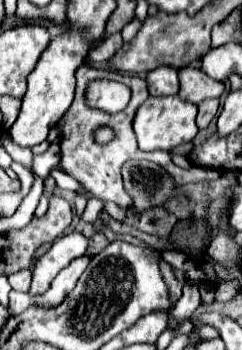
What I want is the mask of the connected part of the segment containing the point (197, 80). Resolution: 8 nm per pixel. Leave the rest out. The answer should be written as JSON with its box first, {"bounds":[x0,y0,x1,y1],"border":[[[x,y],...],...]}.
{"bounds":[179,67,223,105],"border":[[[197,67],[179,69],[179,83],[181,83],[179,97],[183,101],[195,103],[195,105],[205,99],[211,99],[211,97],[221,97],[221,93],[223,93],[223,83],[213,81]]]}

